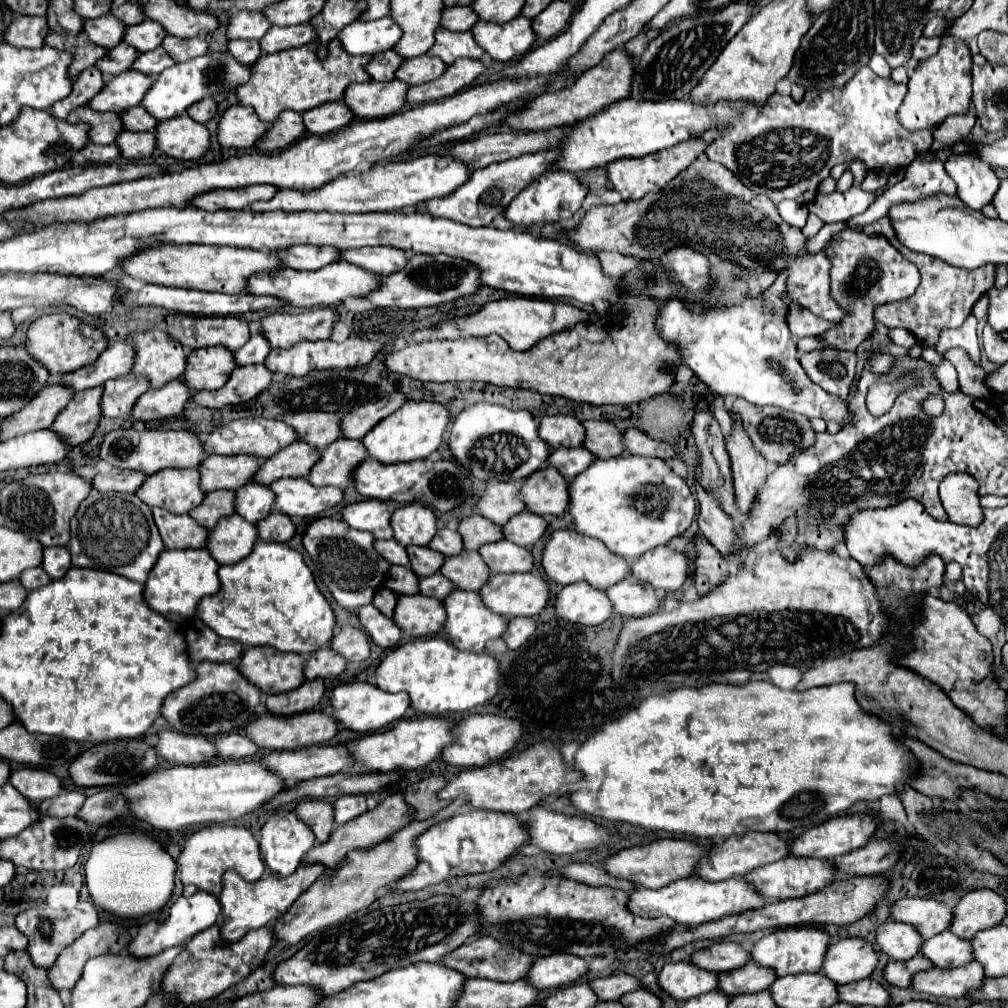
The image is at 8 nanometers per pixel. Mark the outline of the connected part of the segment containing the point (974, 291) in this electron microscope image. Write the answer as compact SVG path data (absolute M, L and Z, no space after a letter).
M884 216L882 220L878 220L878 222L870 224L870 226L864 226L864 232L866 234L884 234L894 244L894 248L898 248L900 254L904 254L904 258L908 258L912 264L918 266L921 275L920 286L918 286L914 296L910 296L910 298L906 298L902 302L890 302L890 304L884 304L884 306L876 308L876 312L874 312L876 322L886 324L890 328L908 328L924 344L934 346L938 342L940 330L960 326L972 314L972 306L976 304L976 300L988 288L994 286L996 268L992 264L986 264L986 266L976 268L976 270L964 270L964 268L950 266L950 264L946 264L946 262L942 262L942 260L938 260L934 256L918 254L918 252L906 248L904 244L900 244L900 240L896 238L888 216Z

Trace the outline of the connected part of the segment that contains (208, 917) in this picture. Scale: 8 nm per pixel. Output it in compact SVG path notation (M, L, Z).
M198 890L194 896L190 898L184 898L180 896L172 906L170 906L170 914L164 922L158 922L158 920L150 920L146 922L144 926L140 926L140 932L138 936L132 940L132 944L128 946L130 954L138 956L138 958L144 958L144 956L152 956L152 954L158 954L160 950L166 950L170 946L176 946L180 942L186 942L190 940L194 934L210 928L216 924L218 916L220 916L220 902L214 894L210 892L202 892Z

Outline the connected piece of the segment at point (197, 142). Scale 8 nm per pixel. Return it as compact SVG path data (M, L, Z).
M188 114L164 120L156 126L156 148L178 160L196 160L210 146L210 134L206 126L194 122Z

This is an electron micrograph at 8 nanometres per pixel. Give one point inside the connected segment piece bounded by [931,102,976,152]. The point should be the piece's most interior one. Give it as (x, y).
(954, 128)

